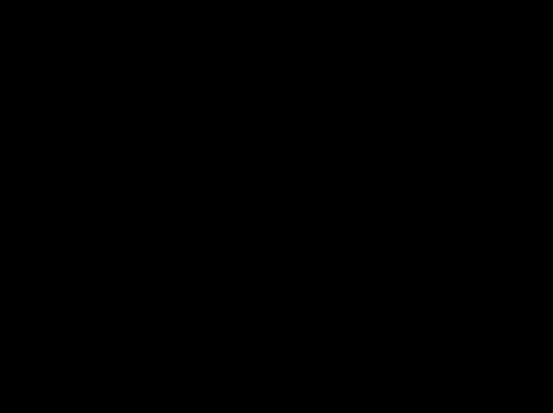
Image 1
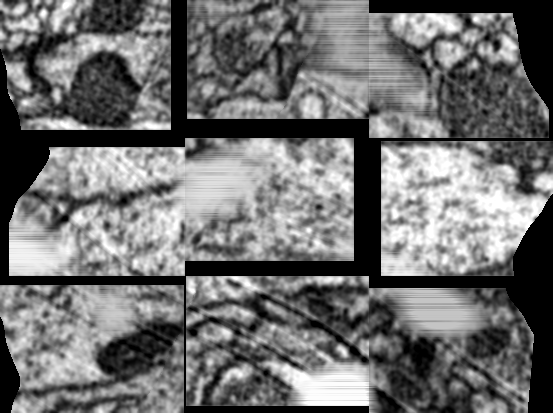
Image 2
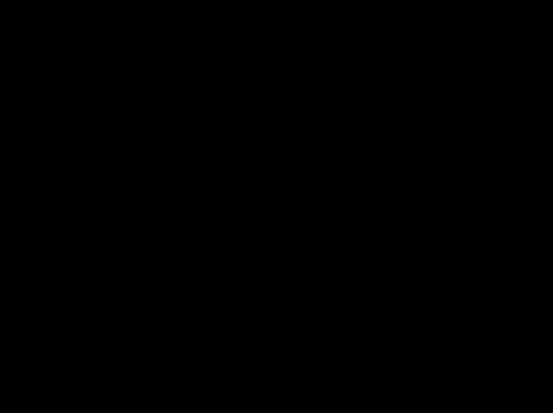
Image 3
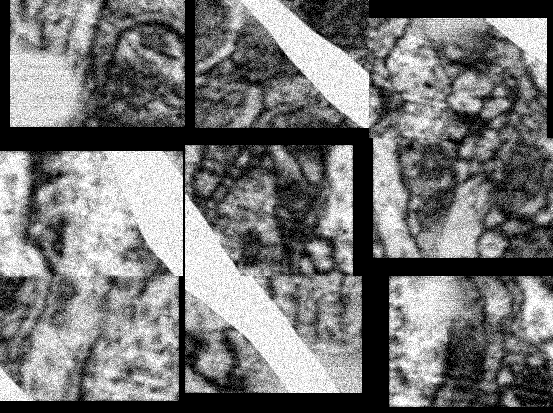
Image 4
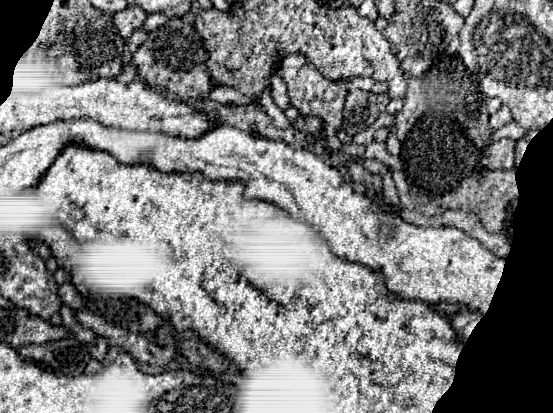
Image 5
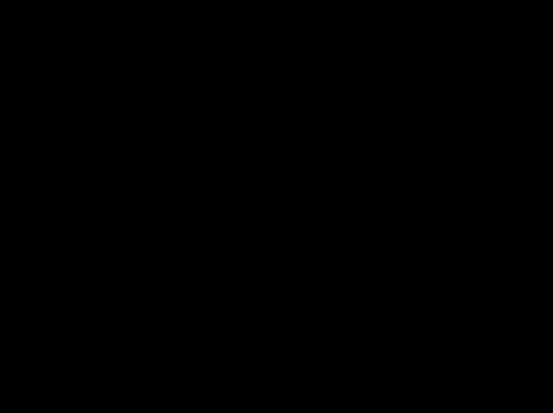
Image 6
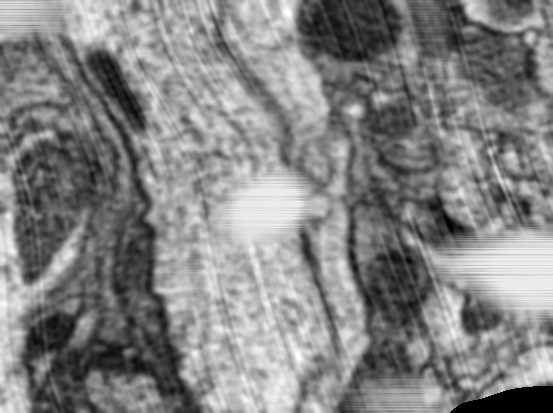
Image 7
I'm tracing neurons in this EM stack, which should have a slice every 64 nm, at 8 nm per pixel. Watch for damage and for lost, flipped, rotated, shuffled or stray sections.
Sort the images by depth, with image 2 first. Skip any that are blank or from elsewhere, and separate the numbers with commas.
2, 7, 4, 5

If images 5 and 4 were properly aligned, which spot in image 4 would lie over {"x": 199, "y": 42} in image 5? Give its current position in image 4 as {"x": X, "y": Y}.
{"x": 507, "y": 157}

